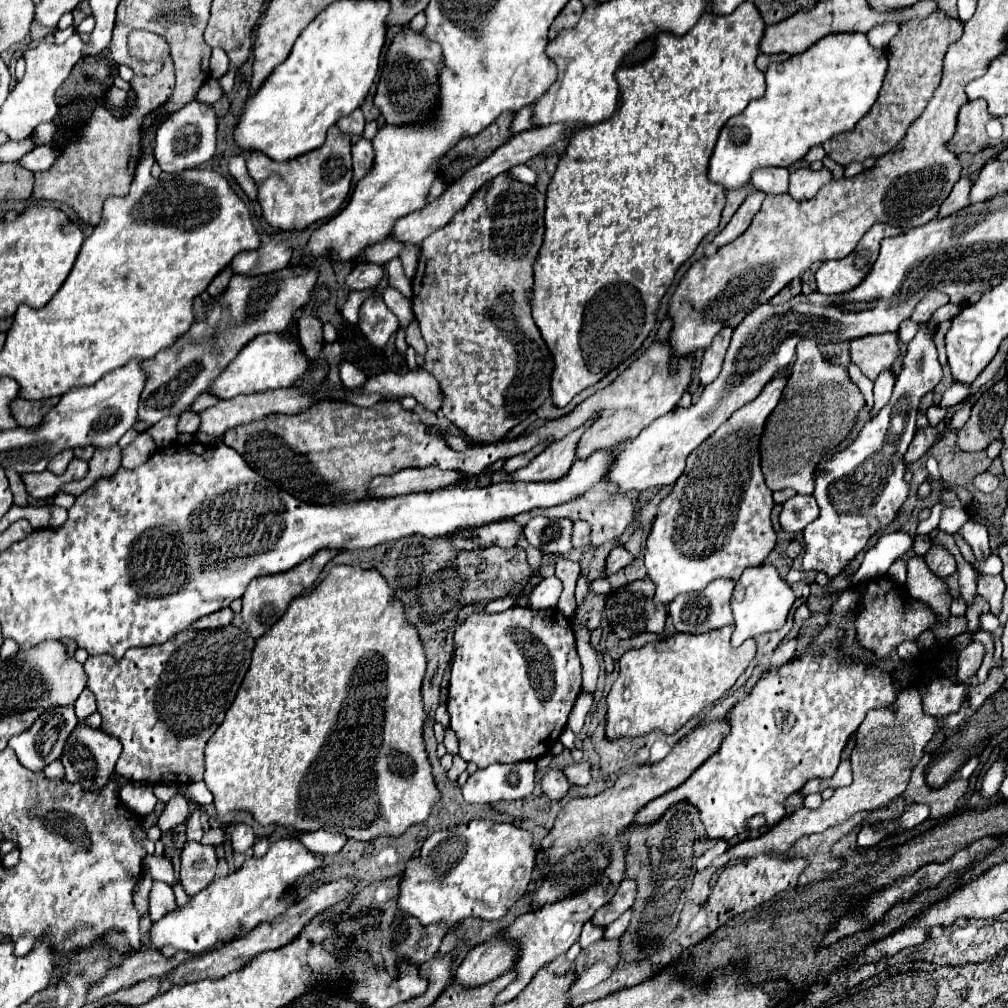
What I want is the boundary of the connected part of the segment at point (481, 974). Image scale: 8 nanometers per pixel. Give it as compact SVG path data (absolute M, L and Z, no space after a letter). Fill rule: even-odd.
M488 938L486 942L470 948L462 964L456 968L454 982L462 986L480 986L506 972L514 964L514 948L498 944L498 940Z

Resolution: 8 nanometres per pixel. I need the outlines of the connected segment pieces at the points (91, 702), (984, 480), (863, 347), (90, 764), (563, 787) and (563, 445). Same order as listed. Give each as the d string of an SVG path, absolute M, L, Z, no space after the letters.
M86 688L86 690L78 696L78 700L74 702L74 708L76 708L76 716L78 716L80 720L84 720L86 716L90 716L90 714L96 710L96 698L94 698L94 694Z
M984 472L980 476L974 478L974 486L980 490L980 492L994 492L996 486L998 486L998 476L994 476L992 472Z
M870 334L850 344L852 362L858 364L870 380L876 380L882 370L890 368L898 354L900 346L896 334Z
M74 728L74 732L66 740L66 748L60 756L64 768L66 768L66 780L68 782L80 782L86 790L98 790L104 788L110 780L116 760L122 754L122 744L118 738L108 736L100 728Z
M548 770L544 776L542 776L542 780L540 780L540 784L542 784L542 792L550 798L550 800L562 800L566 794L568 794L568 790L570 790L570 780L566 780L566 776L564 776L564 772L562 770Z
M576 428L564 440L550 444L540 456L536 456L528 466L514 474L506 474L503 470L494 472L492 482L546 482L560 480L570 470L570 464L576 458L576 444L586 428Z

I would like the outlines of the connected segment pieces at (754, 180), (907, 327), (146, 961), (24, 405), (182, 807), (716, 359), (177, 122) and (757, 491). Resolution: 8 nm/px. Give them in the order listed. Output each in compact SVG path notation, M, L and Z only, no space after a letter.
M766 166L766 168L756 168L752 172L750 184L766 194L784 194L788 192L788 176L790 172L780 166Z
M904 320L902 324L900 324L900 330L898 330L898 336L900 336L900 340L902 342L910 342L912 338L914 338L914 334L918 332L918 324L916 322L912 322L912 320Z
M138 952L130 956L120 968L114 968L108 972L104 982L94 984L88 992L86 1002L98 1000L106 994L116 992L122 986L132 986L140 980L168 974L172 968L180 966L186 960L192 960L196 956L190 956L190 952L176 952L172 958L166 958L162 952Z
M16 398L12 402L12 416L20 426L38 426L44 418L44 414L58 404L56 398L46 398L46 400L26 400L26 398Z
M176 794L176 796L166 804L166 808L164 808L164 812L162 812L160 820L158 820L158 828L160 828L162 832L168 832L170 828L182 824L188 816L190 816L188 802L186 802L182 796Z
M730 326L722 328L722 332L718 332L718 336L714 336L712 344L704 350L700 372L698 372L702 386L708 386L720 374L720 368L722 368L722 362L724 362L724 356L726 356L726 350L730 346L732 332L734 330Z
M190 102L182 110L170 114L158 128L156 144L154 144L154 158L162 172L182 172L186 168L196 168L202 162L208 162L216 152L216 112L212 104Z
M788 374L774 376L756 400L736 410L710 438L706 438L688 456L684 474L678 478L672 492L660 502L644 552L648 576L656 584L656 602L670 604L678 594L702 590L712 580L722 576L738 580L746 568L760 566L776 546L776 532L770 520L774 500L772 490L766 486L760 470L760 438L768 416L780 402L786 382Z

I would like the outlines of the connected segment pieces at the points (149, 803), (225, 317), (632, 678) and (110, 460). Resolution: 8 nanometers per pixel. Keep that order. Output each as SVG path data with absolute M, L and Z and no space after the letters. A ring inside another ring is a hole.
M128 782L120 790L120 798L122 798L122 804L128 810L136 812L138 816L148 816L158 802L154 796L152 784L134 784L134 782Z
M290 264L284 270L262 276L234 274L228 290L220 298L214 298L214 304L208 306L208 318L204 322L194 322L176 344L158 352L158 356L144 360L142 366L148 372L148 382L140 398L138 420L156 424L168 414L188 410L194 398L216 380L216 376L238 356L246 342L258 334L288 330L292 314L310 300L310 292L314 290L320 274L313 266L302 274L293 274L292 267Z
M734 626L706 634L670 634L662 640L628 650L620 658L620 674L608 694L606 736L642 736L652 730L674 734L692 716L722 698L756 656L756 642L746 640L734 648L730 636Z
M118 444L112 446L112 448L106 448L106 450L100 450L100 448L98 448L88 464L90 464L88 474L86 474L80 482L66 484L66 486L64 486L64 492L72 494L72 496L78 496L78 494L82 494L88 486L92 486L96 480L114 476L114 472L120 468L121 448Z

